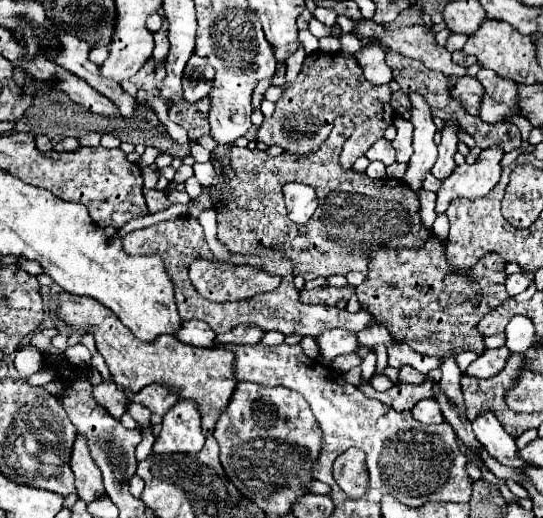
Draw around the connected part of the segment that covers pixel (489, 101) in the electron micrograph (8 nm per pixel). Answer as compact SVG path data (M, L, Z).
M481 69L475 77L485 89L483 99L481 99L481 109L479 109L479 117L485 123L505 121L505 117L519 113L517 83L501 79L489 69Z

